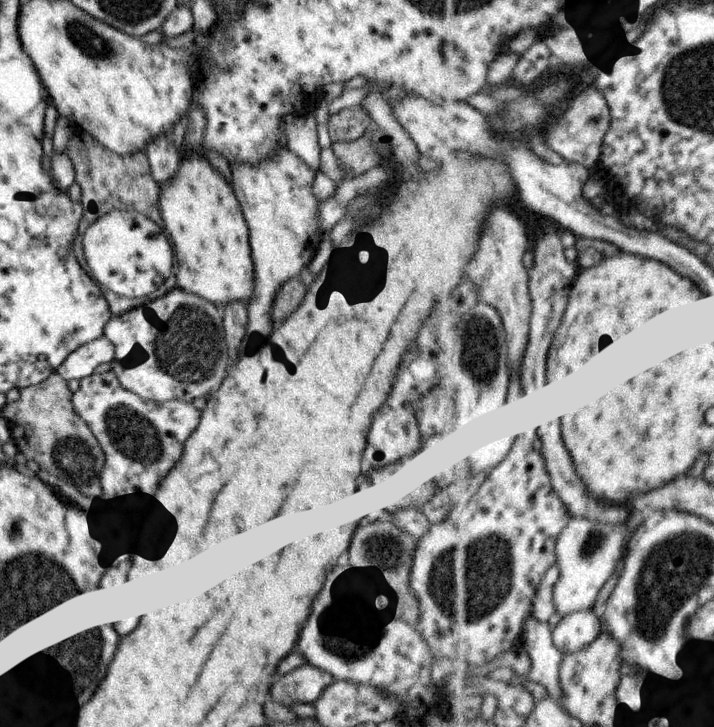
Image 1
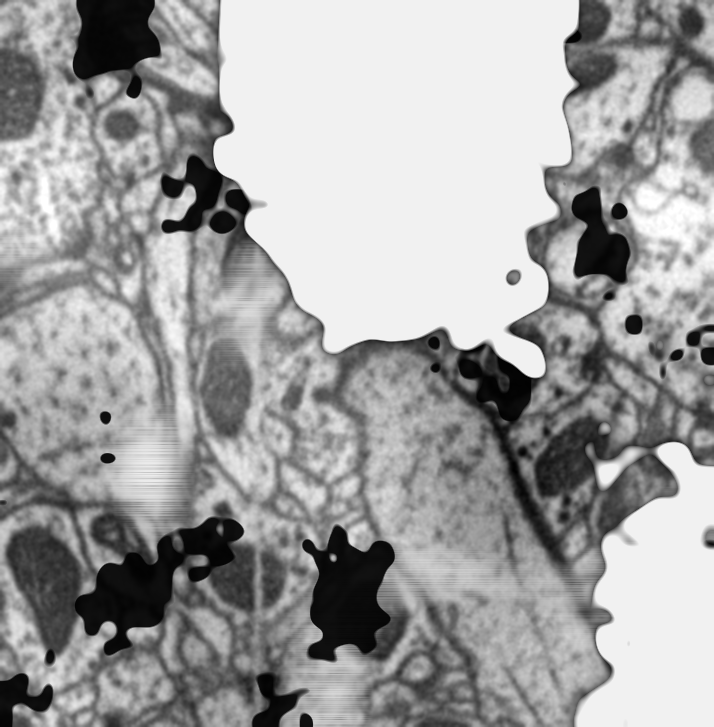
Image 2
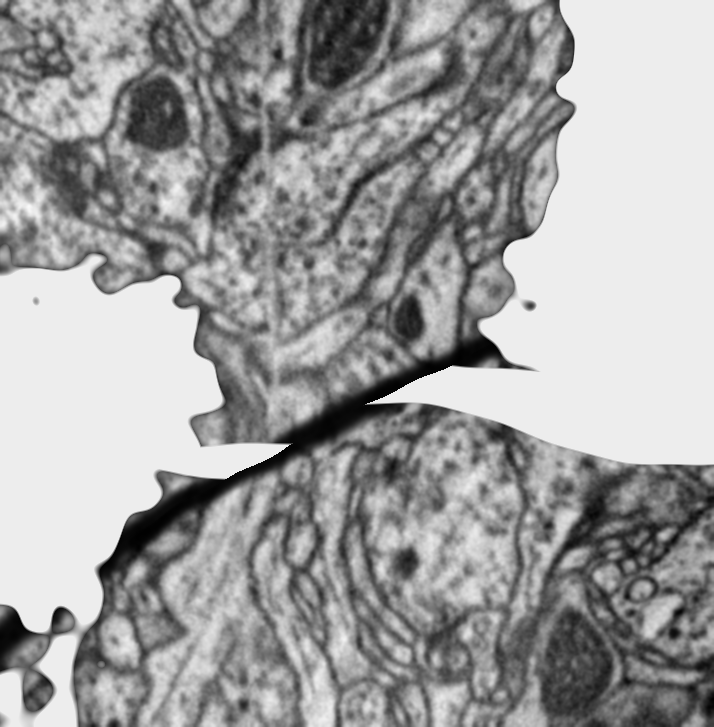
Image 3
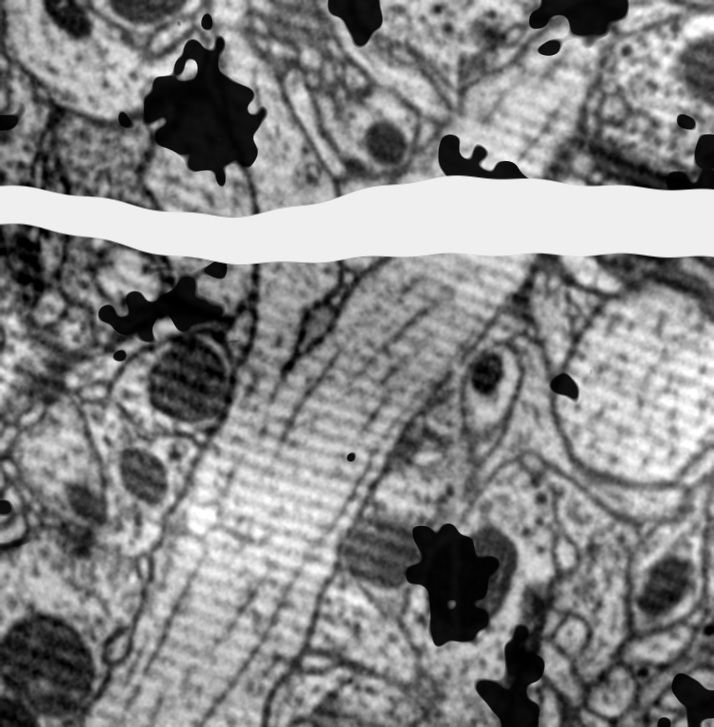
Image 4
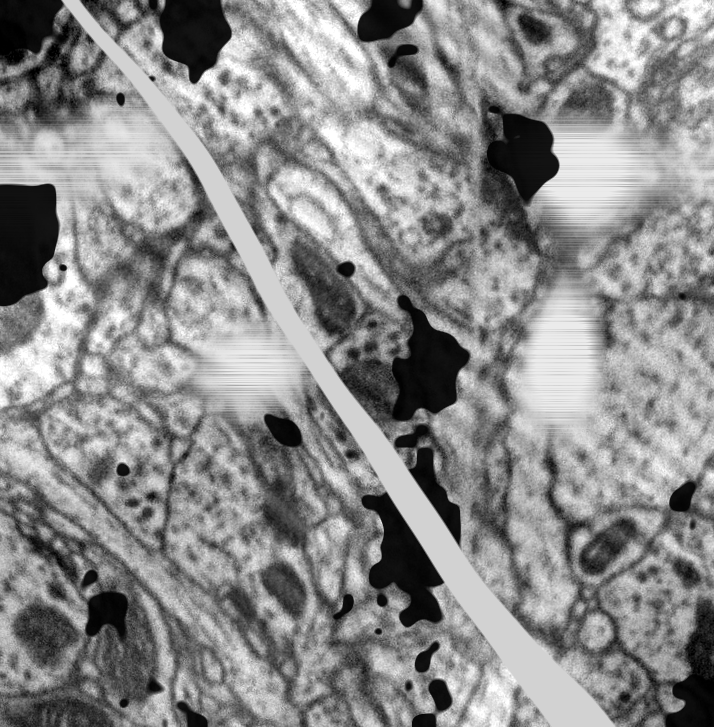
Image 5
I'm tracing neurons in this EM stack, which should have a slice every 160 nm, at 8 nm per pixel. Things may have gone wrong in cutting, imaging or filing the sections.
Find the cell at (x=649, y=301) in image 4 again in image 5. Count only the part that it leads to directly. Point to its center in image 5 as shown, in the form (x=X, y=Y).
(x=676, y=367)

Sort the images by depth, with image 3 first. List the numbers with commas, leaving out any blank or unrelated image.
3, 5, 2, 1, 4

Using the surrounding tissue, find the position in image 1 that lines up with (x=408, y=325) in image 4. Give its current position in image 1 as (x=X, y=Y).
(x=398, y=274)

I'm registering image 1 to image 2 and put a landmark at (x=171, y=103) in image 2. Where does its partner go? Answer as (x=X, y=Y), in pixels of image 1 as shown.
(x=537, y=93)

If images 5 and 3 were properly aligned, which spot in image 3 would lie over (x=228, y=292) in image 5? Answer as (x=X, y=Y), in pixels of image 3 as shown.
(x=490, y=280)

